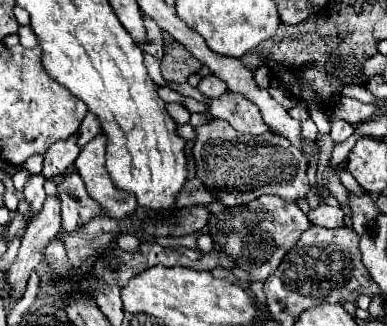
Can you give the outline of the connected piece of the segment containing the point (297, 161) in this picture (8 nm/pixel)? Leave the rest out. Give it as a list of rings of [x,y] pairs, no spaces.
[[[213,118],[207,124],[197,126],[195,134],[195,176],[223,206],[245,204],[265,194],[273,194],[297,204],[311,192],[311,184],[305,174],[309,164],[307,158],[299,150],[293,150],[293,146],[289,146],[289,140],[281,138],[279,134],[237,134],[237,130],[229,126],[229,122],[219,118]]]

